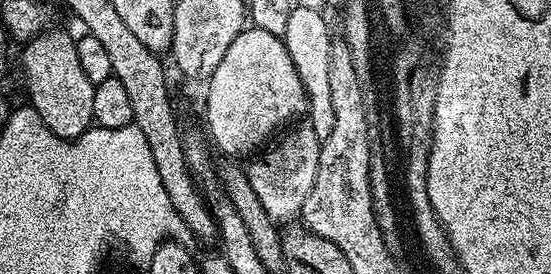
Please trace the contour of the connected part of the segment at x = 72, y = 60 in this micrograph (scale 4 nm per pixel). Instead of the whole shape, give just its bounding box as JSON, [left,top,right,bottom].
[22,28,96,141]

